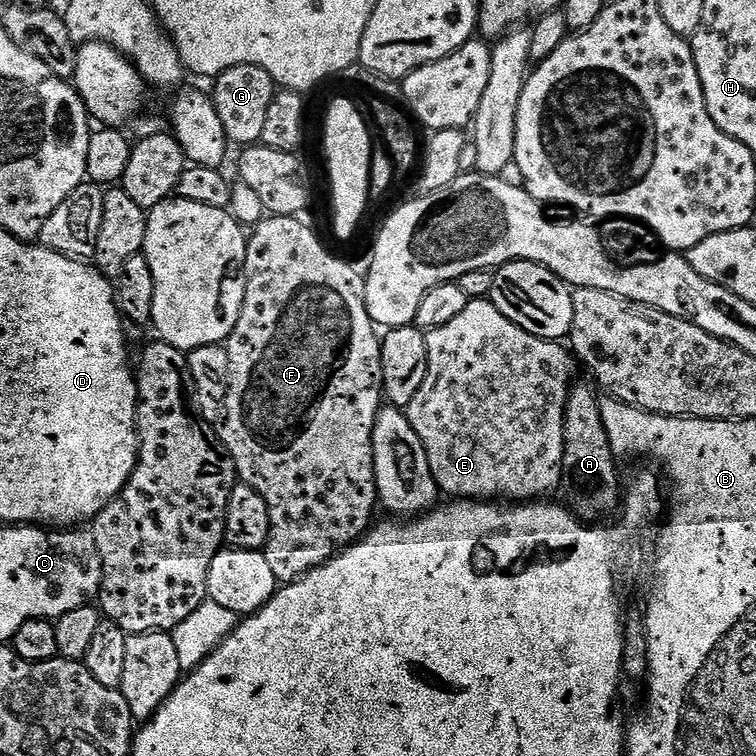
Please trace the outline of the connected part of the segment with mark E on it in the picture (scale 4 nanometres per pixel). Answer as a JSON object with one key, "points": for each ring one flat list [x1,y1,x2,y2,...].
{"points":[[469,299,466,310,458,314,458,318,446,322,446,326,438,326,427,333,428,341,428,365,426,366,426,378,422,381,422,390,418,397,418,405,407,409,408,420,413,426,418,438,422,440,426,450,426,457,430,462,430,474,434,474,434,482,441,493,448,498,461,500,478,500,492,502,499,498,504,502,536,502,541,498,548,498,555,488,559,489,562,484,563,474,563,424,566,414,568,392,574,385,572,378,572,364,574,356,563,343,555,340,543,340,534,334,526,334,506,314,499,312,491,299]]}

